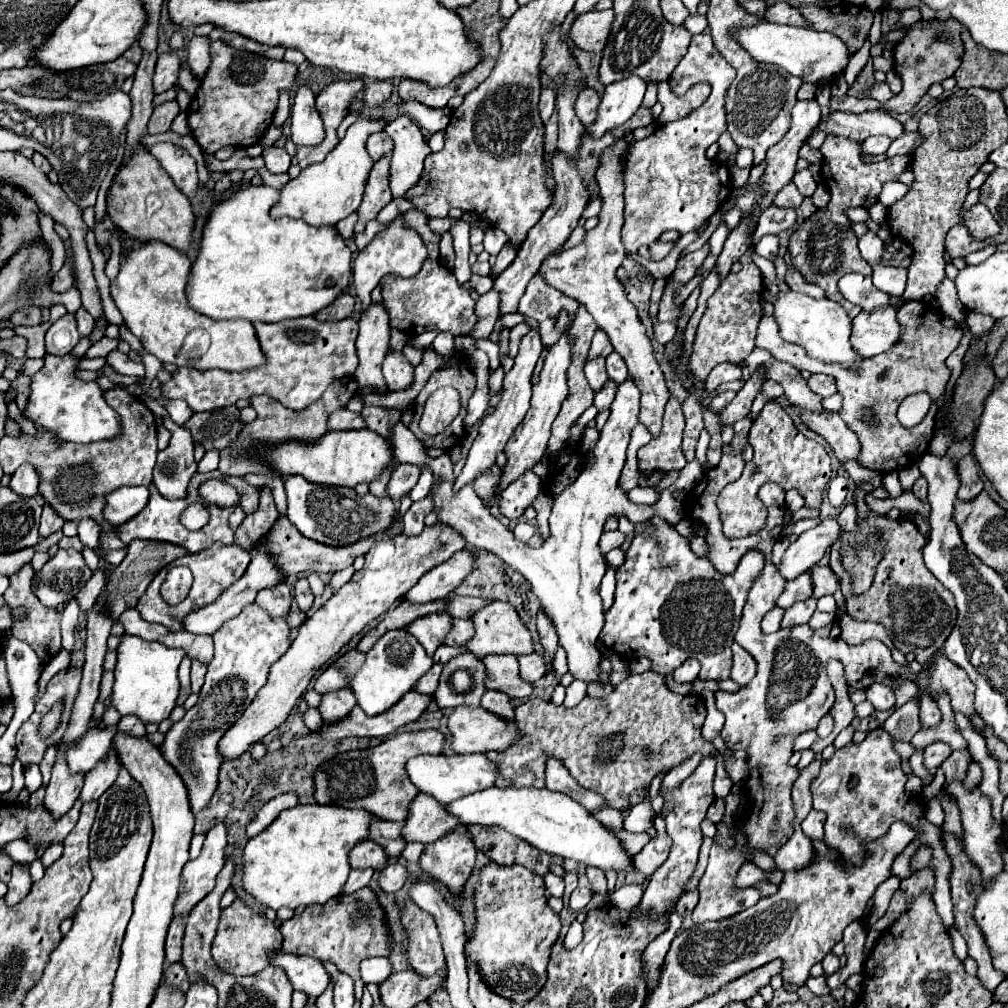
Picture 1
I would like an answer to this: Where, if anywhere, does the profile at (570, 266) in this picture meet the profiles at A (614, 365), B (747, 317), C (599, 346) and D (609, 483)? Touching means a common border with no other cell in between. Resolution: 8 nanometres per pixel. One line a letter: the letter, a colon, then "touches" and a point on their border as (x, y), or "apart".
A: touches (623, 361)
B: apart
C: touches (607, 337)
D: touches (640, 395)

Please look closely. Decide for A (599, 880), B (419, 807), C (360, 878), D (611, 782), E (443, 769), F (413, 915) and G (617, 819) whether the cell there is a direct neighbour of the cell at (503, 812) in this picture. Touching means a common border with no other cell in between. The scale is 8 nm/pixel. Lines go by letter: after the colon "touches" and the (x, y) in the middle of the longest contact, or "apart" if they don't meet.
A: touches (595, 867)
B: touches (453, 814)
C: apart
D: touches (518, 787)
E: touches (470, 793)
F: apart
G: touches (600, 820)

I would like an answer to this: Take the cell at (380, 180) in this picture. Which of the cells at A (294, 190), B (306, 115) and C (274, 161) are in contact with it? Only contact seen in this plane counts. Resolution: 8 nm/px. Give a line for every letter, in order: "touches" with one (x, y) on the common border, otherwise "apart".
A: touches (365, 185)
B: apart
C: apart

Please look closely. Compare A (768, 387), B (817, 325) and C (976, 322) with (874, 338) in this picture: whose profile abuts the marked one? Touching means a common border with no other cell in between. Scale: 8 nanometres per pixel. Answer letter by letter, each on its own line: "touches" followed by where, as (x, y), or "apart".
A: apart
B: touches (852, 343)
C: apart

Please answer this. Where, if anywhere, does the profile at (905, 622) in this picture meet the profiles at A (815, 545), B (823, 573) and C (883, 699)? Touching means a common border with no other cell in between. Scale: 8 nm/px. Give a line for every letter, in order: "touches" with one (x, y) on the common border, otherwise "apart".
A: touches (837, 539)
B: touches (835, 574)
C: apart

